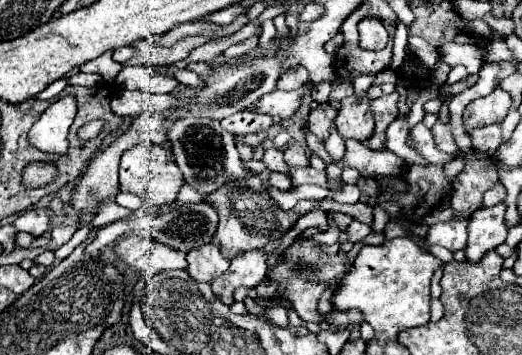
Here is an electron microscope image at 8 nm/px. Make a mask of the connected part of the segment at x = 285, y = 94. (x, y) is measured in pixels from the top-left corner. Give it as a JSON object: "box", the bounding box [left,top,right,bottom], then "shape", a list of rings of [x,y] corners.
{"box":[250,89,304,119],"shape":[[[302,89],[298,91],[272,91],[262,95],[254,107],[250,107],[252,113],[264,113],[264,115],[280,115],[282,119],[292,117],[294,111],[300,105],[300,97],[304,95]]]}

